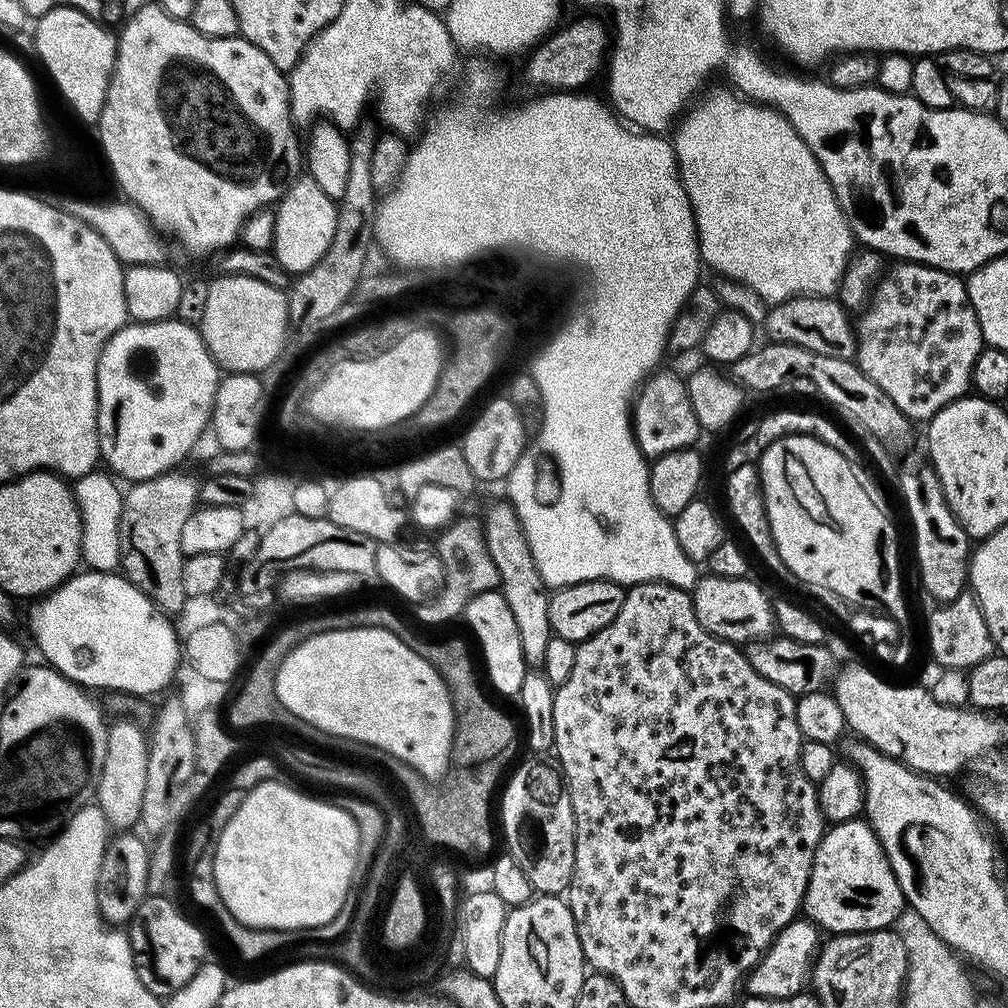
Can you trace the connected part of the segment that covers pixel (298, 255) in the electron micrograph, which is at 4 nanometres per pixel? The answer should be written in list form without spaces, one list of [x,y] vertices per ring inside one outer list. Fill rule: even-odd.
[[[301,174],[284,189],[284,195],[275,205],[274,242],[271,253],[290,274],[299,274],[310,270],[330,250],[330,241],[334,239],[337,201],[330,198],[319,188],[318,182],[307,174]]]

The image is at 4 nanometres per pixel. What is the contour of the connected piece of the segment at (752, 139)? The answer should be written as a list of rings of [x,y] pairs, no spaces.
[[[731,89],[714,90],[695,104],[681,117],[672,136],[673,148],[676,154],[676,164],[679,166],[680,180],[690,198],[692,216],[696,222],[696,236],[699,242],[701,261],[708,267],[712,266],[725,279],[740,282],[757,294],[769,305],[780,304],[783,300],[792,300],[796,296],[832,296],[840,285],[844,272],[848,269],[848,261],[854,251],[852,225],[840,208],[838,198],[810,146],[795,130],[784,116],[775,112],[769,105],[759,105],[736,95]]]

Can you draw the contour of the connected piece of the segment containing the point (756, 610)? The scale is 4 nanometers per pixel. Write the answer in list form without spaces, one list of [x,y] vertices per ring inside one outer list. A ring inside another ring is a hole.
[[[704,574],[691,589],[694,602],[694,614],[698,614],[698,622],[710,634],[719,640],[729,640],[737,646],[747,646],[753,640],[771,637],[774,632],[774,604],[768,596],[752,581],[752,578],[718,578]]]

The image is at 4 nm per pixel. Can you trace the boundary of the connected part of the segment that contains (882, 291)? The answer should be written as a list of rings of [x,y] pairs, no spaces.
[[[896,262],[893,265],[892,269],[889,267],[881,275],[866,307],[857,315],[861,316],[855,317],[856,355],[854,359],[860,365],[862,374],[866,374],[866,378],[870,378],[870,382],[876,383],[894,401],[894,406],[898,406],[898,410],[902,410],[902,414],[906,414],[908,419],[913,422],[919,422],[919,420],[927,422],[931,420],[934,414],[938,414],[938,410],[942,410],[950,402],[969,395],[972,387],[974,362],[978,362],[978,354],[986,346],[984,335],[982,334],[982,326],[978,326],[978,314],[974,314],[974,306],[968,297],[968,285],[957,273],[911,262]]]

